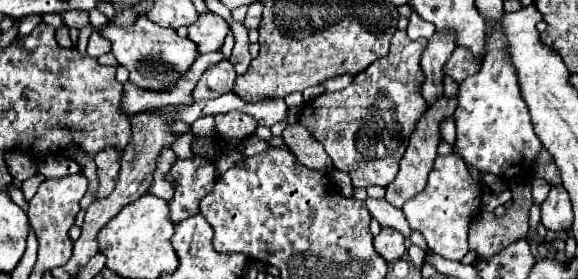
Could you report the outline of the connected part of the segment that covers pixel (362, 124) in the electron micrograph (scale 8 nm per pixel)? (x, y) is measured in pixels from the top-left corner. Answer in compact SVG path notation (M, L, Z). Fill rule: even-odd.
M396 30L388 56L354 76L352 84L340 92L324 92L306 102L298 122L324 146L334 166L346 172L356 188L370 184L388 186L398 172L398 162L406 152L410 134L420 116L428 110L420 94L422 68L420 56L426 40L410 40L406 32Z

